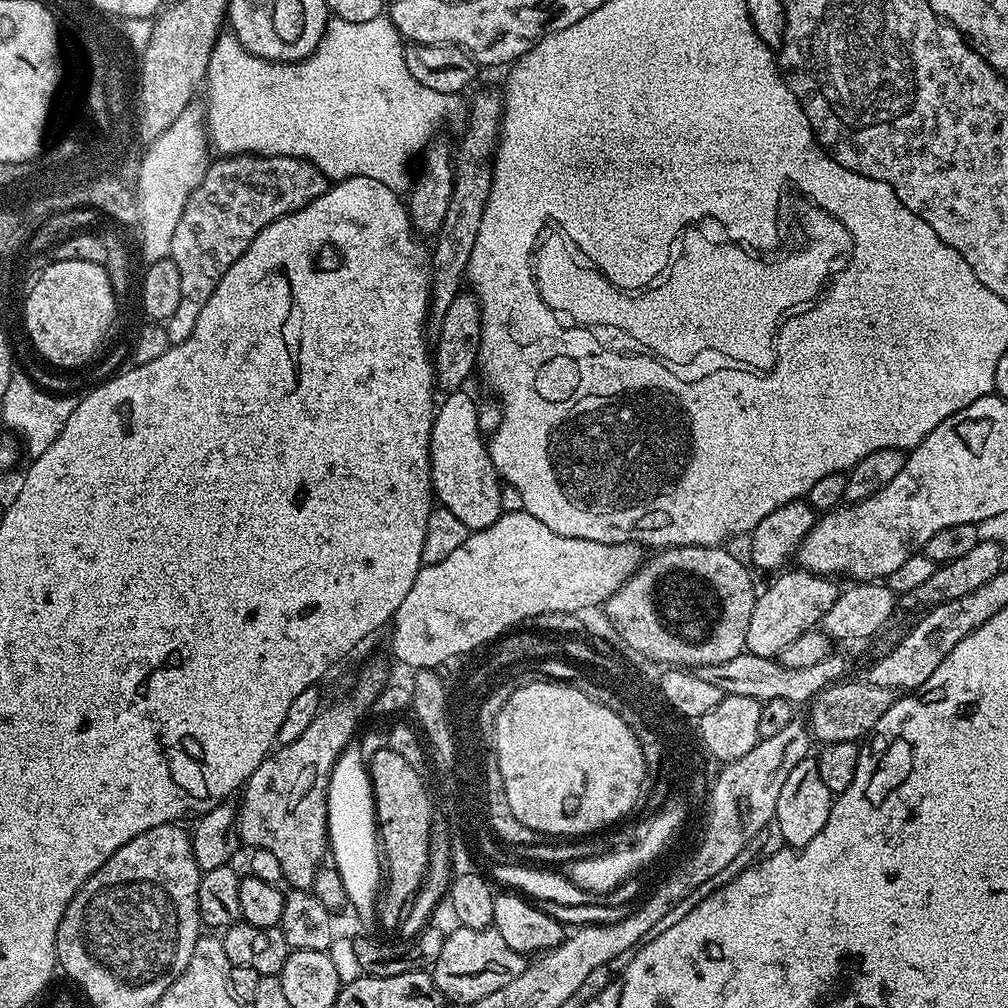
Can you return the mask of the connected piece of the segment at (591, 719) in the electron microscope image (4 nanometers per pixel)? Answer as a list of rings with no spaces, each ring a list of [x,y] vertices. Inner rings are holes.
[[[538,680],[537,684],[513,687],[498,714],[496,756],[510,809],[519,822],[548,838],[600,832],[630,815],[632,807],[639,802],[648,776],[645,749],[637,733],[614,710],[604,704],[591,704],[590,698],[580,696],[571,683]]]

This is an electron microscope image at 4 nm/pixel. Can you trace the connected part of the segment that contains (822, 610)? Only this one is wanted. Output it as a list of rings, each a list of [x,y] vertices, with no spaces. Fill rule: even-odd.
[[[781,571],[775,577],[777,580],[756,597],[754,614],[750,614],[750,626],[746,630],[747,651],[753,652],[755,656],[779,657],[786,646],[790,646],[790,642],[813,631],[841,596],[841,589],[836,589],[831,579],[817,576],[815,572],[788,571]]]

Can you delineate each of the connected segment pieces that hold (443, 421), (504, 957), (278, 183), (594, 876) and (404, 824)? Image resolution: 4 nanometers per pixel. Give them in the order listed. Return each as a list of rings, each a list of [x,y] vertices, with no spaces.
[[[464,390],[450,392],[439,401],[428,453],[435,499],[469,530],[475,530],[490,526],[501,516],[502,480],[488,452],[486,436],[480,433],[480,412],[466,393]]]
[[[456,926],[453,929],[453,932],[449,931],[445,935],[444,945],[434,965],[436,987],[448,997],[449,1001],[461,1000],[464,1006],[471,1006],[476,1000],[486,998],[486,994],[494,994],[494,990],[502,990],[502,986],[514,982],[514,978],[518,978],[518,974],[522,974],[522,970],[526,967],[525,953],[510,950],[510,946],[506,946],[502,934],[498,934],[495,928],[470,930]]]
[[[228,154],[220,161],[209,163],[208,172],[200,184],[188,196],[186,206],[182,210],[182,218],[178,218],[178,226],[174,226],[174,236],[170,243],[170,259],[178,266],[178,274],[182,278],[182,299],[178,302],[178,310],[166,322],[169,345],[181,344],[190,338],[196,329],[198,314],[202,306],[214,294],[218,282],[242,258],[242,254],[258,238],[258,234],[266,226],[270,226],[278,218],[299,208],[305,208],[314,198],[328,191],[330,181],[323,176],[308,160],[300,160],[297,156],[257,156],[255,154]]]
[[[672,798],[666,801],[654,816],[632,827],[628,832],[618,835],[612,850],[598,856],[588,856],[578,861],[572,860],[565,868],[562,868],[562,872],[578,887],[599,896],[607,895],[631,879],[632,874],[646,867],[663,852],[668,842],[685,822],[687,814],[688,808],[685,802],[680,798]]]
[[[381,746],[372,757],[367,757],[366,763],[375,800],[382,864],[386,869],[386,883],[378,897],[378,924],[379,927],[396,930],[428,873],[434,796],[428,793],[421,772],[414,770],[414,766],[410,766],[410,762],[406,762],[406,758],[393,748]]]

